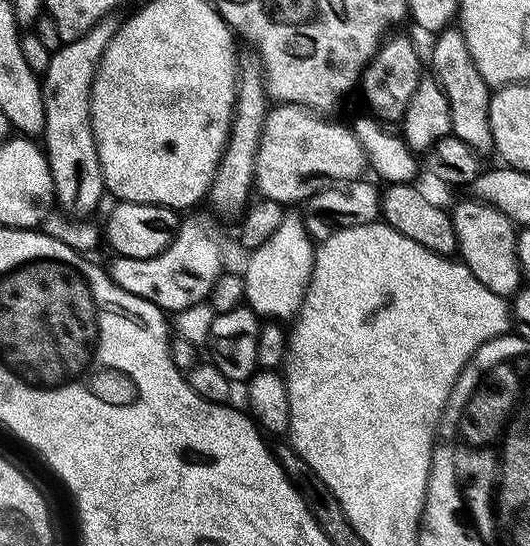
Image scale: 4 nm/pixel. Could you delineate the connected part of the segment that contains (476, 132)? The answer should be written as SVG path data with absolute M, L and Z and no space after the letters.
M450 27L436 34L434 41L437 42L433 45L433 73L450 103L452 136L463 139L463 143L477 153L492 154L495 148L489 118L491 86L485 82L483 75L479 75L479 67L475 67L475 59L471 59L471 51L467 47L467 39L460 28Z

